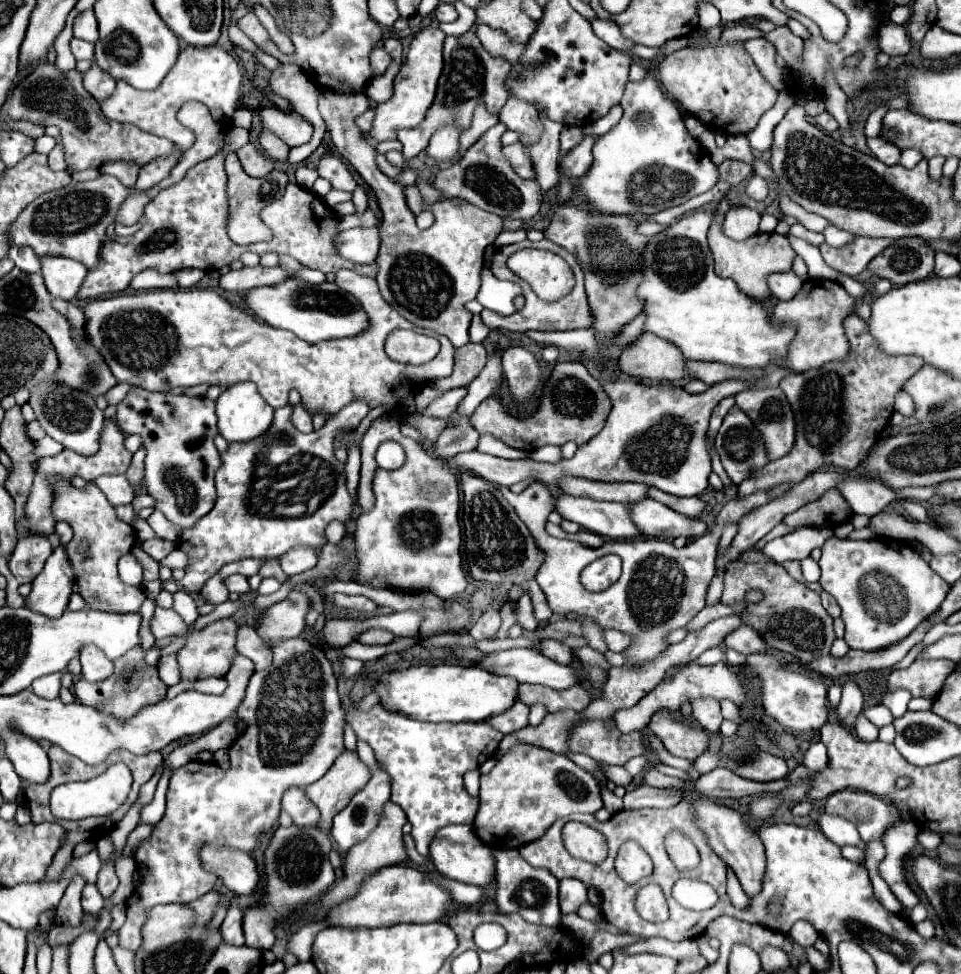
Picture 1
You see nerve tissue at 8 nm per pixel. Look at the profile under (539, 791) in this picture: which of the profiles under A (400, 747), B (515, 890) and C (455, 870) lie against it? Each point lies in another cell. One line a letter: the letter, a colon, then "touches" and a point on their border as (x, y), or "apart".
A: touches (477, 811)
B: touches (505, 848)
C: touches (480, 838)

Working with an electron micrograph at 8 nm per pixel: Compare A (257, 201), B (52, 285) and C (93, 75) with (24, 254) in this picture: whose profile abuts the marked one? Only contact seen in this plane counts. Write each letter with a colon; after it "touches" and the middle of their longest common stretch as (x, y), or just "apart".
A: apart
B: touches (40, 264)
C: apart

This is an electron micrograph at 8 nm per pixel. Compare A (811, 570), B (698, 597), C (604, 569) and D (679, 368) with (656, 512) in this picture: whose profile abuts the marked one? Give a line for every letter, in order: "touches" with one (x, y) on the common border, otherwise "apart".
A: apart
B: touches (656, 536)
C: apart
D: apart

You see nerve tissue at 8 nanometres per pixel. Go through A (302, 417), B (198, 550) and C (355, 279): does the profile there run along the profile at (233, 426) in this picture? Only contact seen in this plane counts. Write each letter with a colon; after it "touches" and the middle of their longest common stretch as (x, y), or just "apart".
A: apart
B: touches (259, 435)
C: touches (257, 390)

